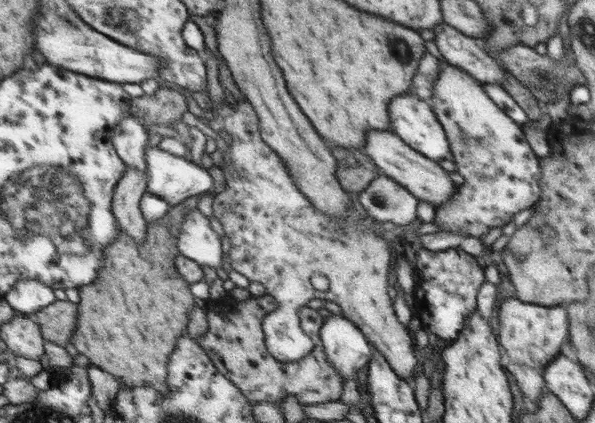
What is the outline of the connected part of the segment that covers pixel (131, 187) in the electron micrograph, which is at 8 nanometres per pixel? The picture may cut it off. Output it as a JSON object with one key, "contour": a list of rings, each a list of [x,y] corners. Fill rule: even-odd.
{"contour":[[[129,166],[113,197],[113,212],[120,229],[131,235],[139,244],[146,237],[148,221],[143,214],[141,201],[148,190],[149,174]]]}

